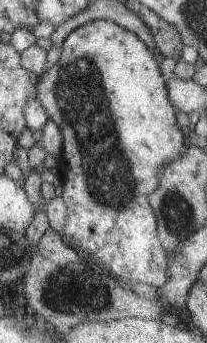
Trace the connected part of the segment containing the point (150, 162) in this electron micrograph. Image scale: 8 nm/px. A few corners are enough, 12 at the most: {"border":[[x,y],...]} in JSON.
{"border":[[98,18],[36,100],[61,134],[56,234],[168,280],[148,196],[187,144],[154,54]]}

